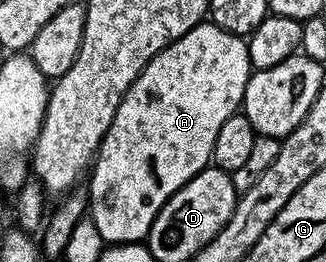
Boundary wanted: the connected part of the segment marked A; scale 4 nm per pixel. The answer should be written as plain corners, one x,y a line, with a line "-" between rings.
203,20
170,46
165,46
130,85
92,163
88,185
88,218
99,229
103,243
141,243
160,208
184,184
211,165
220,124
239,113
252,73
247,39
224,32

